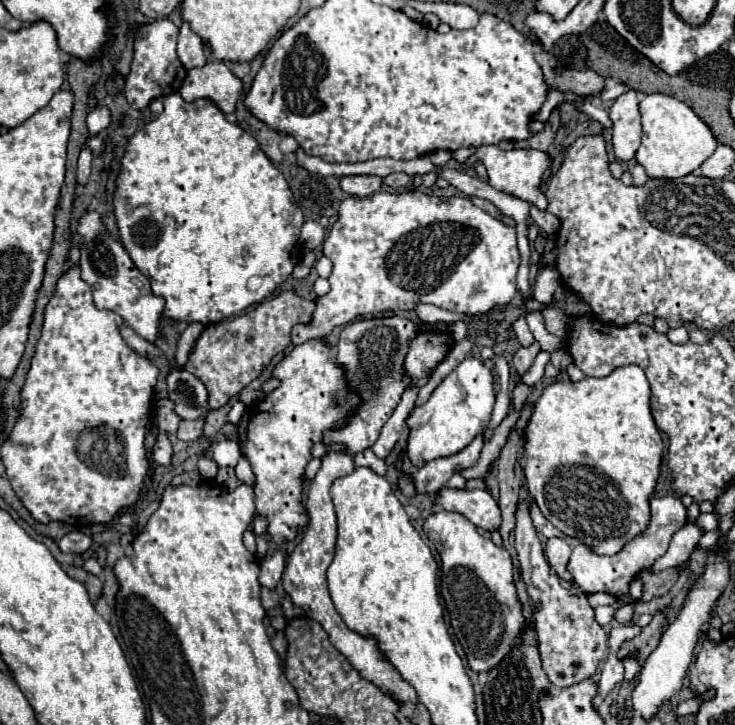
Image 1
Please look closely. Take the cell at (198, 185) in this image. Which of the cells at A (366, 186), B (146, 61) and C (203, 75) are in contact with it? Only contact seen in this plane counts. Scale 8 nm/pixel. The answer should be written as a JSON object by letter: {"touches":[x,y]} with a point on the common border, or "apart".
{"A":"apart","B":{"touches":[171,93]},"C":{"touches":[200,98]}}

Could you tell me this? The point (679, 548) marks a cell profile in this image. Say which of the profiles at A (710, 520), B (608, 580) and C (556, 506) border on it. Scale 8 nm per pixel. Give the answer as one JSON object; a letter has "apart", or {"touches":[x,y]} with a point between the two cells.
{"A":{"touches":[697,527]},"B":{"touches":[668,544]},"C":"apart"}

